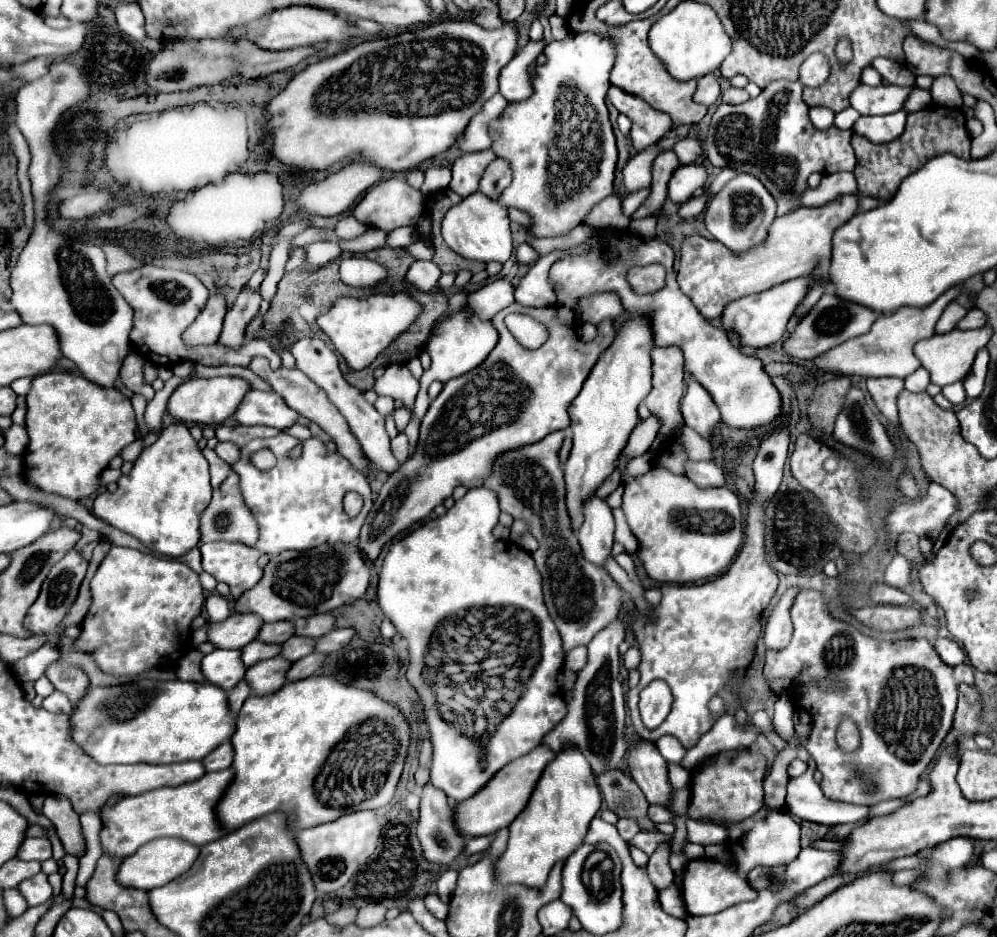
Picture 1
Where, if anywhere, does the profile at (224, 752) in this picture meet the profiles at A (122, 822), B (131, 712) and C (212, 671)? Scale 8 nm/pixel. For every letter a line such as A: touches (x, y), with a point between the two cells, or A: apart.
A: touches (218, 770)
B: touches (214, 749)
C: apart

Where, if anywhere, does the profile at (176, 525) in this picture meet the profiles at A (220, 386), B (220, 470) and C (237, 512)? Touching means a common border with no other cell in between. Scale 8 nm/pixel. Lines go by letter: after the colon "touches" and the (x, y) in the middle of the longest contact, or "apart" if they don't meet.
A: touches (181, 421)
B: touches (209, 468)
C: touches (201, 513)

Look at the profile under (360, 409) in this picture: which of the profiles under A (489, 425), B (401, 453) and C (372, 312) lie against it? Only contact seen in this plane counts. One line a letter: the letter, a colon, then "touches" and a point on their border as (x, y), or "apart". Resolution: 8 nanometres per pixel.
A: touches (396, 469)
B: touches (392, 452)
C: touches (334, 350)

